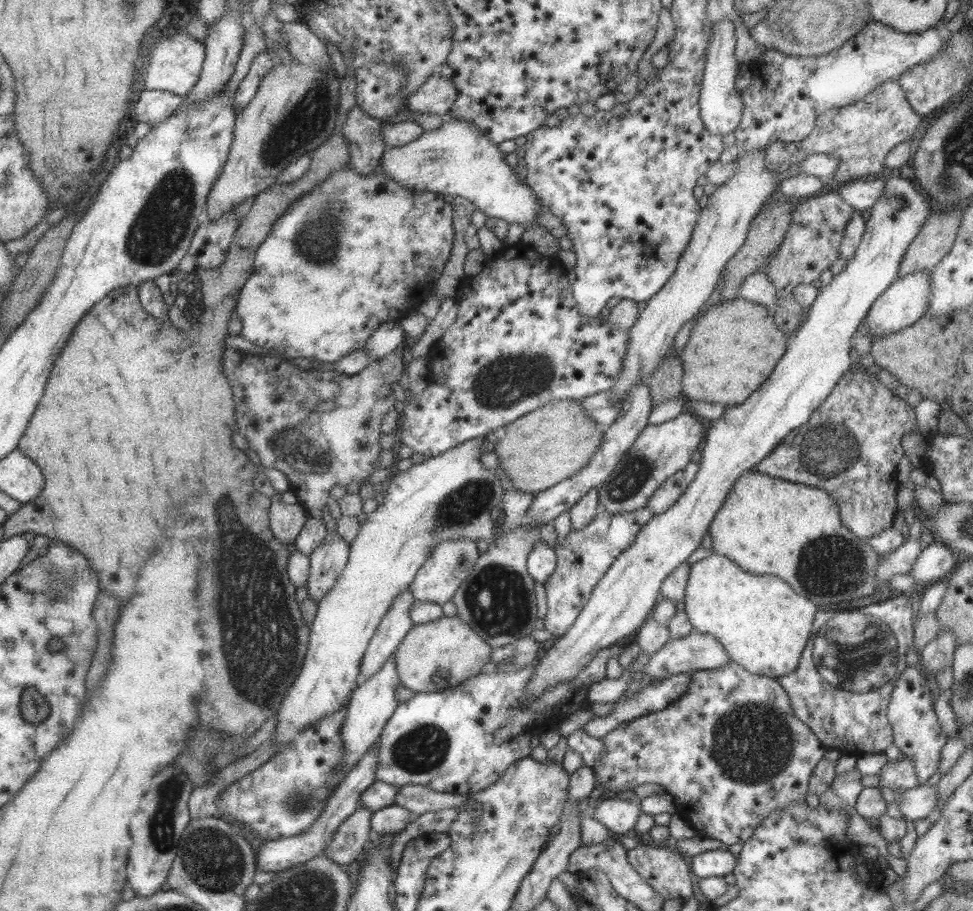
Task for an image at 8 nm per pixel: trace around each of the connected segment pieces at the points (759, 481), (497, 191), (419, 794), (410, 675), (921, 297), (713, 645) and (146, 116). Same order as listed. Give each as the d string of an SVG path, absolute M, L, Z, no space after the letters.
M756 470L745 471L735 478L731 491L725 495L725 501L714 514L708 532L713 553L729 558L748 574L781 578L797 594L805 596L817 606L869 596L878 585L875 575L880 555L867 540L851 534L842 525L836 502L828 492L817 487L798 485Z
M445 114L433 132L423 131L417 140L385 150L379 165L385 175L402 187L466 198L488 217L529 228L537 224L540 201L530 186L523 184L507 166L504 157L505 146L493 144L473 123Z
M405 784L405 786L397 787L393 803L420 815L429 810L458 808L459 805L465 803L467 797L471 797L471 794L451 794L433 790L429 786Z
M443 615L426 624L414 625L394 650L393 665L397 669L401 686L414 693L437 692L488 670L492 649L457 615Z
M919 271L897 278L888 288L869 306L865 318L861 323L865 324L871 340L887 333L897 332L905 328L923 316L927 310L927 299L930 296L929 272Z
M690 634L669 640L649 657L643 676L661 680L673 674L716 669L729 663L725 649L711 634Z
M142 89L137 102L135 102L135 108L133 108L135 120L146 122L151 126L156 125L175 113L182 98L182 96L165 90Z

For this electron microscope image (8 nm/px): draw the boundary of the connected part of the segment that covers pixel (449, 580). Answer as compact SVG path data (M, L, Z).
M447 540L435 545L409 583L408 589L413 595L413 600L432 602L438 605L449 601L453 592L457 590L457 586L465 580L467 574L470 574L479 556L477 544L473 540Z

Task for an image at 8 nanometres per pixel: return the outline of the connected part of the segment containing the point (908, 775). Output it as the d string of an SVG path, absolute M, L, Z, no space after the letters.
M905 755L905 758L899 758L899 760L888 760L887 764L881 767L878 775L879 788L890 788L892 791L899 788L901 791L918 785L915 766L909 756Z

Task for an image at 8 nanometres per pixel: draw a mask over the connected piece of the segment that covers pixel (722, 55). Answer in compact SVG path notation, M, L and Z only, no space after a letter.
M719 20L712 26L713 36L709 47L706 48L706 64L698 97L699 117L705 129L713 136L724 136L735 130L741 120L740 91L735 88L735 77L738 74L739 63L734 56L736 36L731 20Z

